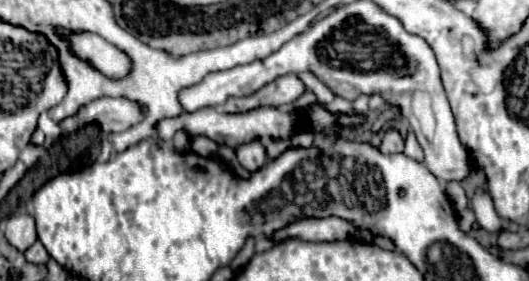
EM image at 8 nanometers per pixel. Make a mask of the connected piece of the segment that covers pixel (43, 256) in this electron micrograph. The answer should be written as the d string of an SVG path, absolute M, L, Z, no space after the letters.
M37 241L37 243L35 243L35 245L25 253L25 259L31 261L31 263L39 263L39 265L43 265L43 263L47 263L51 257L49 257L47 249L43 247L43 243Z

